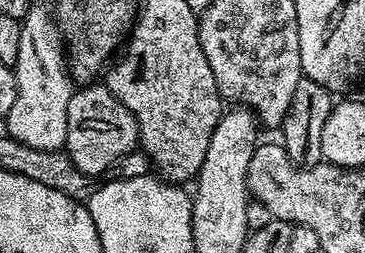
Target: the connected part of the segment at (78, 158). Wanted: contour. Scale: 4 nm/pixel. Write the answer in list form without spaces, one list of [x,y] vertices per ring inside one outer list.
[[[91,82],[72,91],[67,115],[65,153],[85,175],[102,177],[117,158],[132,151],[139,143],[139,127],[133,114],[102,83]]]

